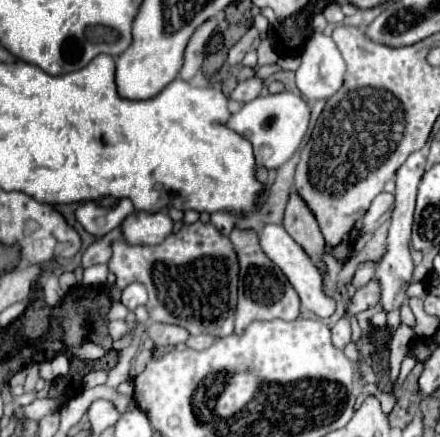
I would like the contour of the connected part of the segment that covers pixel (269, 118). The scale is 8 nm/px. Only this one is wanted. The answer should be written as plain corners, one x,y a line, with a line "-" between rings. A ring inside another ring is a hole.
283,91
277,95
257,97
253,101
245,103
237,113
233,113
229,117
229,121
225,125
229,125
229,129
239,133
253,145
255,167
279,169
299,149
301,139
309,125
309,115
311,115
311,105
303,97

